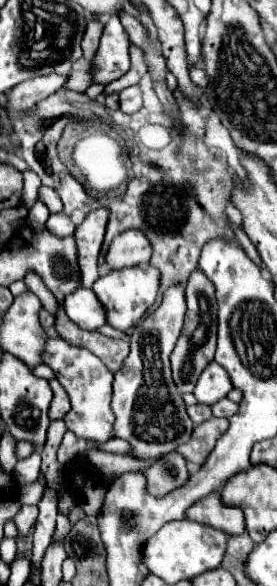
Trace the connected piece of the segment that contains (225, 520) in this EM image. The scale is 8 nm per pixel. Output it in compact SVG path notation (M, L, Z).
M218 493L208 495L206 499L200 499L196 505L192 505L186 511L186 517L190 517L192 521L204 523L208 527L216 527L218 531L224 531L226 535L242 535L246 531L242 511L224 507L220 503Z

